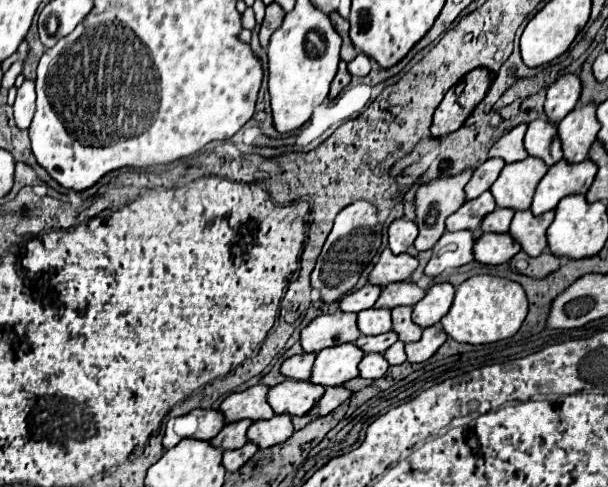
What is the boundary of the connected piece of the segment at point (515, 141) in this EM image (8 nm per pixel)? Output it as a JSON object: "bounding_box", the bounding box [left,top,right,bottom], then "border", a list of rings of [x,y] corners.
{"bounding_box":[488,125,528,163],"border":[[[526,125],[514,127],[510,133],[500,137],[492,145],[492,151],[488,151],[488,157],[500,157],[504,163],[516,163],[526,159],[528,153],[524,151],[524,143],[522,143],[524,133],[526,133]]]}

